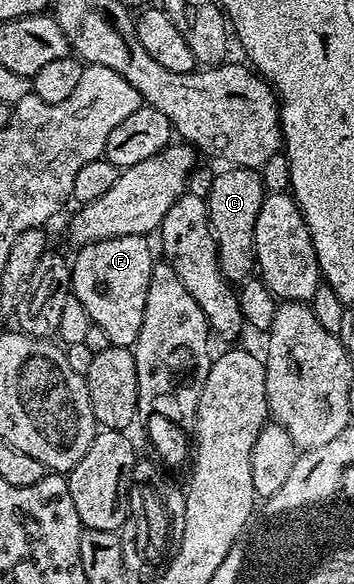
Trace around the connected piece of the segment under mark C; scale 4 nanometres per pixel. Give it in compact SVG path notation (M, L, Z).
M225 167L222 170L217 173L211 195L207 199L209 224L213 226L213 236L217 239L217 258L221 264L221 274L230 283L240 283L255 269L255 219L259 219L259 207L267 190L261 182L260 172L256 169Z

